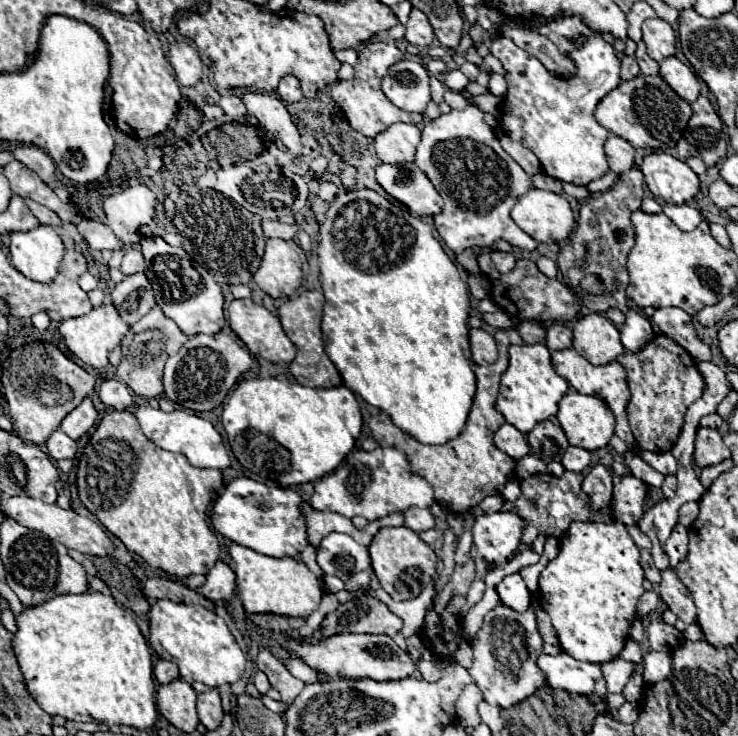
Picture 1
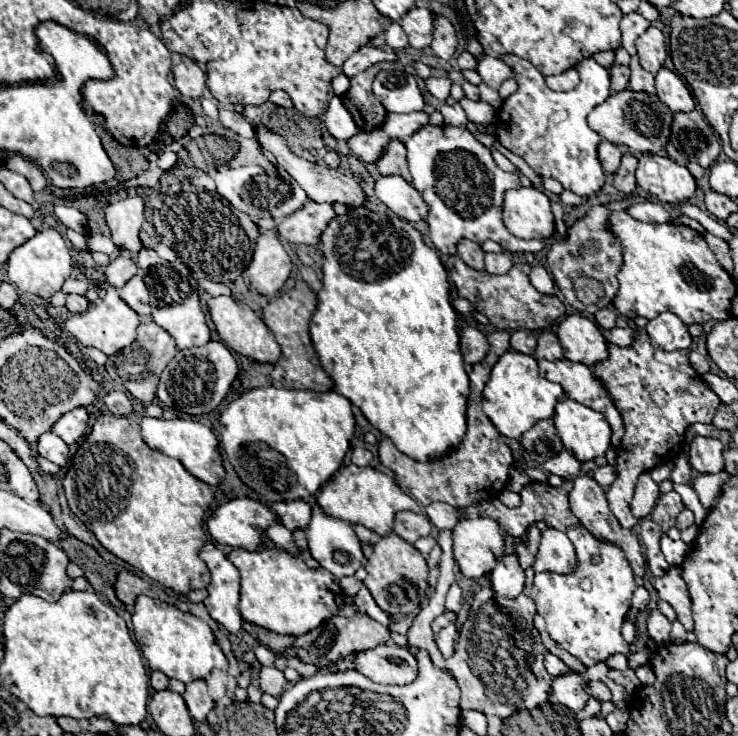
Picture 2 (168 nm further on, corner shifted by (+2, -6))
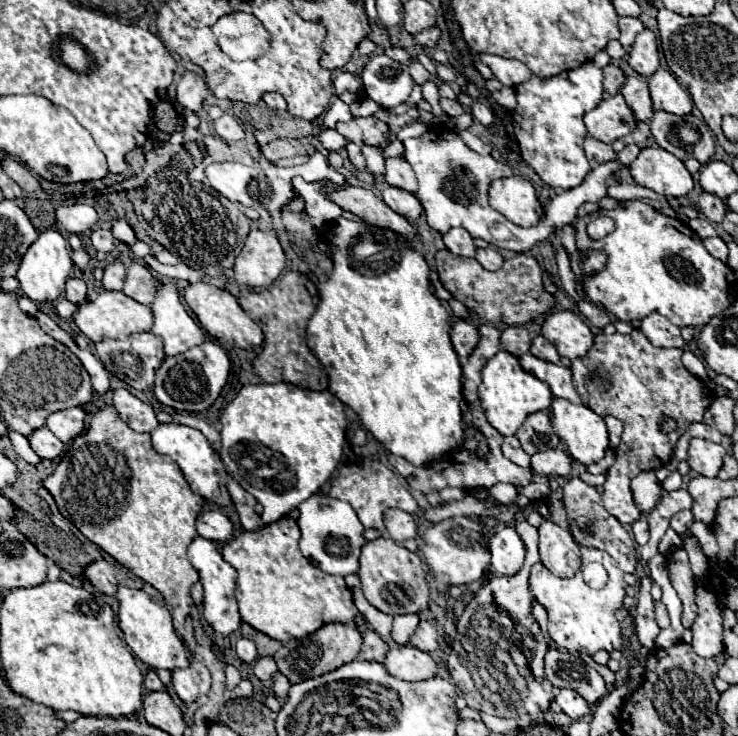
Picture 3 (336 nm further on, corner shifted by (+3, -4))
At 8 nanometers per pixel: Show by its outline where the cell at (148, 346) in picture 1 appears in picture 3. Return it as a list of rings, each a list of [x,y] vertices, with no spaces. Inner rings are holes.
[[[139,332],[131,334],[127,340],[101,340],[95,344],[95,354],[103,362],[103,366],[115,374],[119,380],[129,384],[135,390],[147,390],[153,386],[155,372],[165,360],[165,350],[163,350],[163,340],[161,336],[153,332]]]

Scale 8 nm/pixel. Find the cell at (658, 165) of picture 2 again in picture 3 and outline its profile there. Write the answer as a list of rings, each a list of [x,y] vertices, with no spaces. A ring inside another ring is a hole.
[[[643,148],[629,170],[639,186],[663,196],[681,198],[693,190],[693,178],[683,162],[663,148]]]

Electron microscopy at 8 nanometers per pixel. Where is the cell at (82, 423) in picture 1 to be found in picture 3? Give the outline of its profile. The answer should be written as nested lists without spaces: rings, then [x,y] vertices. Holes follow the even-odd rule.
[[[75,406],[69,410],[61,410],[57,414],[51,414],[47,418],[47,428],[63,442],[63,444],[71,444],[73,438],[77,438],[81,434],[85,426],[85,412],[83,408]]]

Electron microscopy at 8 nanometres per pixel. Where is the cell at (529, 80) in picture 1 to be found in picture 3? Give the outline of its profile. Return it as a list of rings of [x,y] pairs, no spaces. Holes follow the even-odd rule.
[[[585,62],[579,68],[569,70],[569,78],[539,78],[533,74],[531,80],[515,86],[515,94],[517,108],[513,110],[513,132],[523,160],[551,188],[571,190],[579,186],[591,172],[583,150],[583,142],[587,138],[583,116],[603,100],[601,68],[593,62]]]

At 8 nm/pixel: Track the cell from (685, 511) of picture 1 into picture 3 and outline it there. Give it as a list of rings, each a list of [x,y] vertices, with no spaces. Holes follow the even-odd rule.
[[[681,510],[681,512],[677,512],[673,518],[671,518],[671,528],[677,532],[677,534],[685,534],[689,528],[691,528],[691,524],[693,524],[693,512],[691,510]]]

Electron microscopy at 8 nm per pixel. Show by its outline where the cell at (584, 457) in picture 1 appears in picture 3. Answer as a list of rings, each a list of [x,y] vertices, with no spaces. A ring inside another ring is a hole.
[[[553,448],[547,452],[537,452],[531,456],[531,468],[543,476],[569,476],[571,472],[571,456],[561,450]]]

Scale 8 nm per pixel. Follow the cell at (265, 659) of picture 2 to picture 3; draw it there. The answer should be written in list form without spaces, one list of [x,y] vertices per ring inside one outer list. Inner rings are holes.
[[[239,638],[239,642],[237,642],[237,656],[243,662],[247,662],[247,664],[255,662],[259,658],[259,652],[257,652],[255,642],[251,638]]]

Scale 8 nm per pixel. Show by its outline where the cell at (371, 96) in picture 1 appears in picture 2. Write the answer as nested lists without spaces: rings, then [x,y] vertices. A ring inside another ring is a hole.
[[[380,62],[360,74],[356,74],[350,82],[350,90],[344,94],[342,102],[344,106],[348,108],[348,112],[352,114],[354,122],[358,124],[360,130],[374,130],[378,128],[384,118],[386,118],[386,110],[382,108],[382,104],[378,104],[378,100],[372,96],[370,88],[372,88],[372,80],[374,76],[380,72],[380,70],[406,70],[410,74],[414,74],[414,70],[410,66],[402,66],[402,64],[396,64],[396,62]]]

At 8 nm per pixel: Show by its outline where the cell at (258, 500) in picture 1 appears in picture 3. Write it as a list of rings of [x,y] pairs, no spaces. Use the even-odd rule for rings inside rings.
[[[209,510],[197,518],[197,532],[215,542],[229,542],[233,538],[233,522],[221,510]]]

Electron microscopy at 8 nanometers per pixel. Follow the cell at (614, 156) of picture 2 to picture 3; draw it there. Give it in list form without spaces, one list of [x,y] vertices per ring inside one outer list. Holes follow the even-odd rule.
[[[591,136],[585,138],[585,154],[587,154],[587,158],[589,158],[589,162],[593,166],[607,164],[607,162],[617,158],[617,154],[613,152],[613,148],[609,144],[605,144],[605,142],[597,140],[597,138],[591,138]]]

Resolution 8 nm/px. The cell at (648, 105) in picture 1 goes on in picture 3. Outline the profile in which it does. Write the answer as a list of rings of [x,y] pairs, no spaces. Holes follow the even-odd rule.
[[[623,94],[605,98],[601,104],[585,114],[585,126],[589,136],[605,144],[613,144],[615,140],[631,134],[637,124],[639,120],[635,112],[627,106]]]

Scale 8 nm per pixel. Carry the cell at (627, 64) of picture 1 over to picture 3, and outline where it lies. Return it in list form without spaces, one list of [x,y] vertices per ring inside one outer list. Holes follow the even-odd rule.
[[[607,64],[605,68],[603,68],[603,76],[605,76],[605,80],[603,80],[603,88],[605,88],[605,92],[609,94],[609,96],[613,96],[613,94],[619,94],[619,90],[621,90],[621,86],[623,86],[623,82],[625,82],[625,74],[623,74],[623,70],[617,66],[617,64]]]

